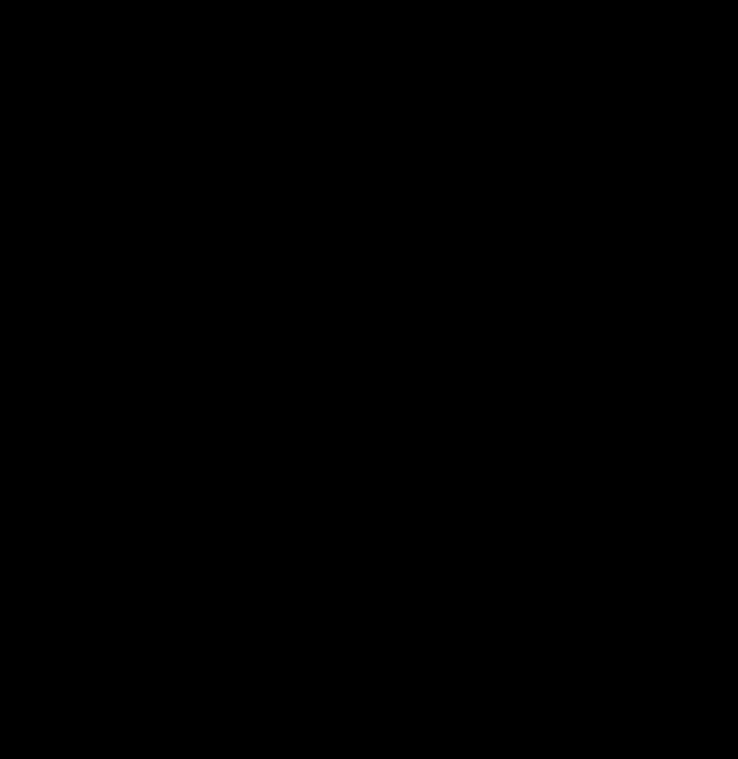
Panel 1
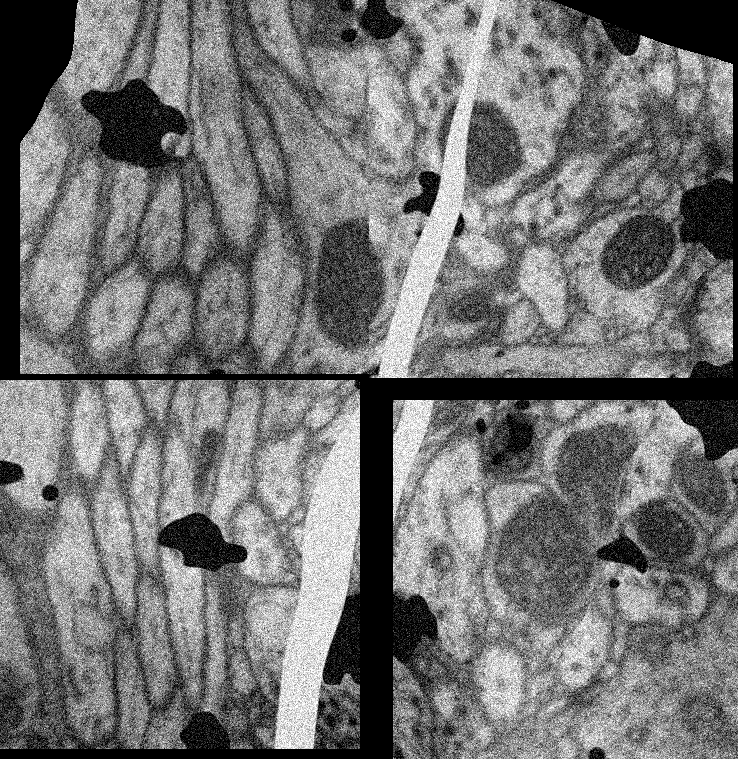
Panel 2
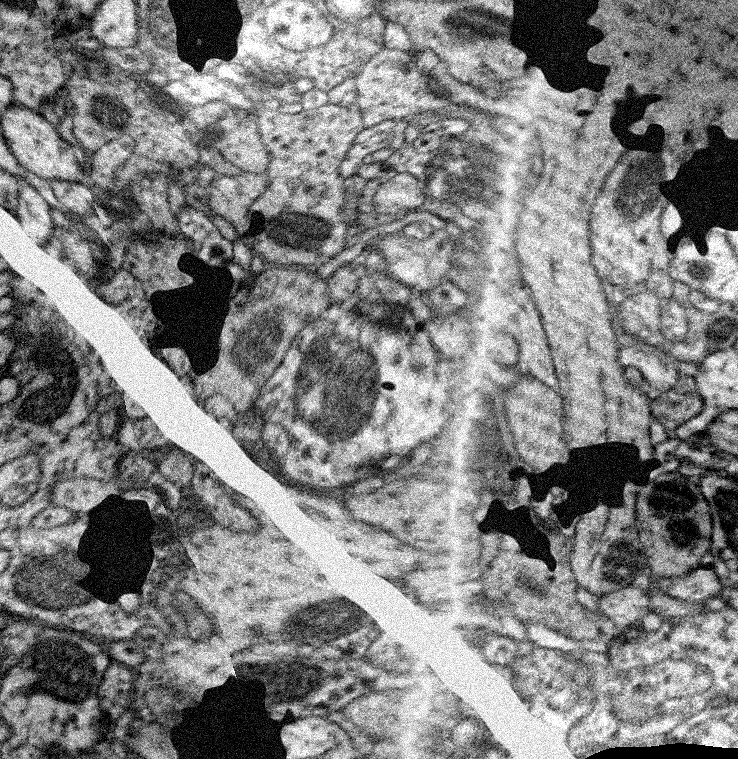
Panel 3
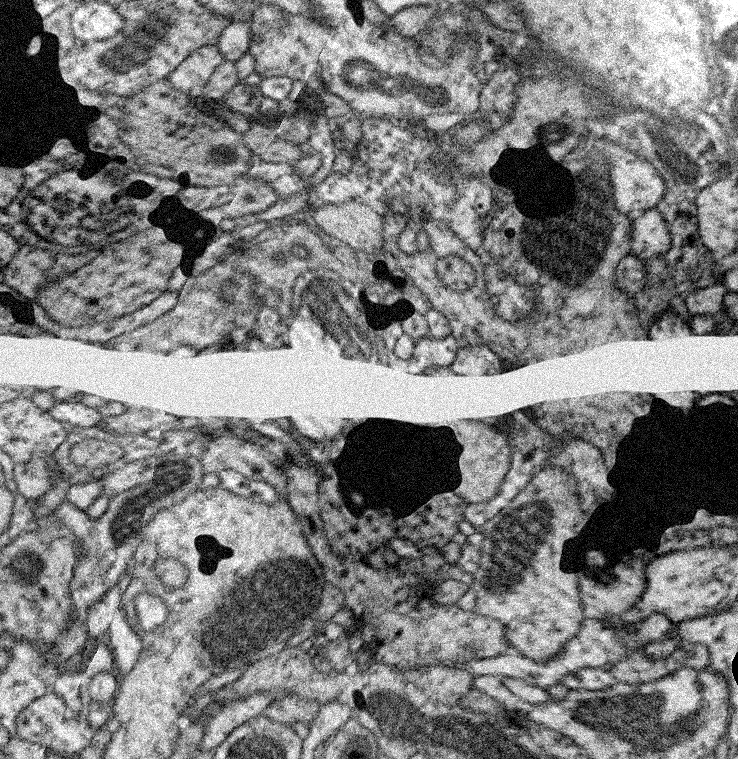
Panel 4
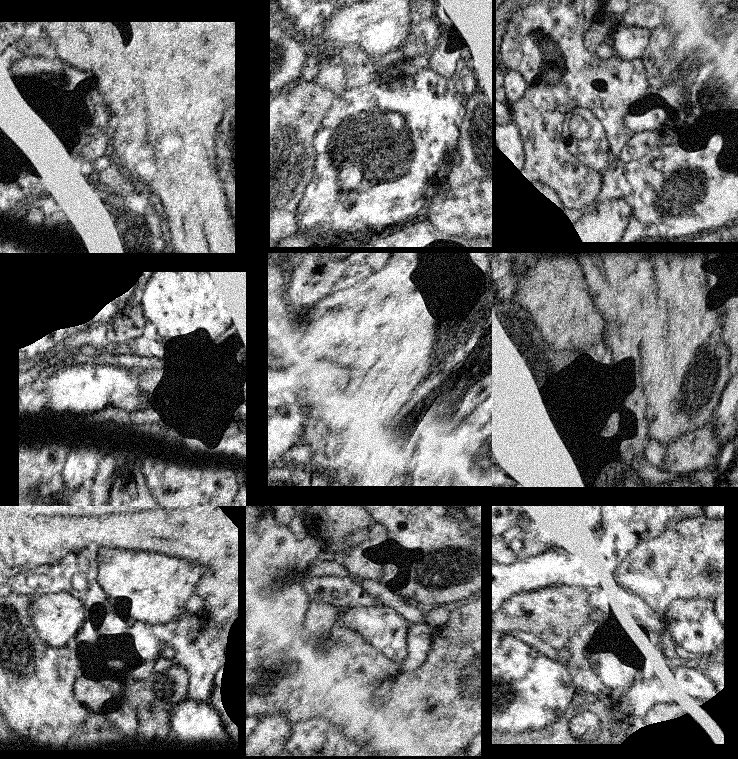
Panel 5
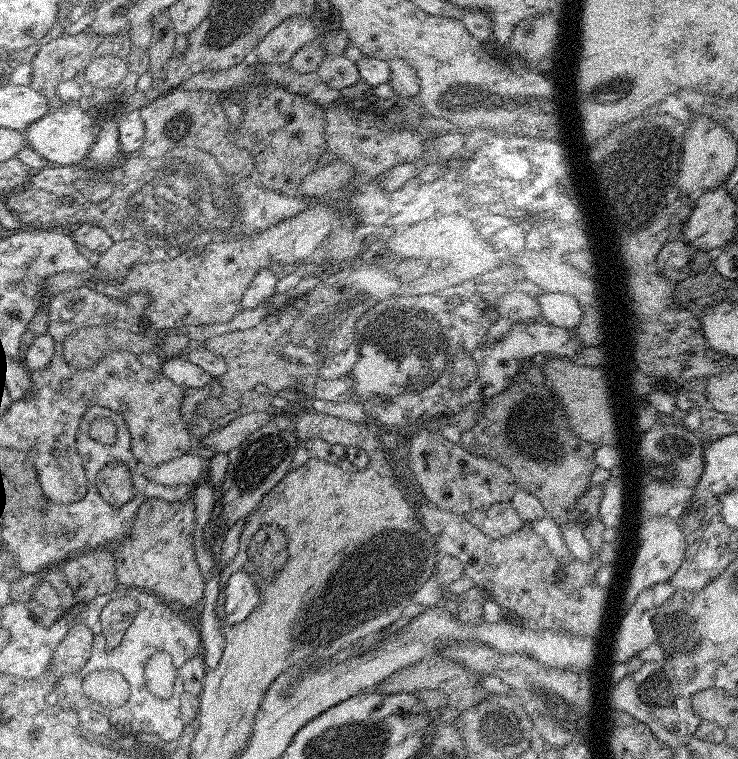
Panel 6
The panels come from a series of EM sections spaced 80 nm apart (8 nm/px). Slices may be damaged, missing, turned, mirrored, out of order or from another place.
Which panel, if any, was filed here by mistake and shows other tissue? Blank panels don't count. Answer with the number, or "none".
2

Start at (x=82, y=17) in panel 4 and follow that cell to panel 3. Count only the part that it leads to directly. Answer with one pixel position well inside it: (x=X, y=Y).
(x=116, y=26)

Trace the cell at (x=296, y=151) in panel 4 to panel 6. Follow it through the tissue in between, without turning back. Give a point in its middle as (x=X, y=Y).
(x=330, y=181)

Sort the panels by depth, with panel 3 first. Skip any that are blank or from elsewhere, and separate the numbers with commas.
3, 5, 6, 4

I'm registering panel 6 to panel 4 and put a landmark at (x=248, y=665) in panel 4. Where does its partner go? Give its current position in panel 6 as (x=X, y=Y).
(x=332, y=650)

